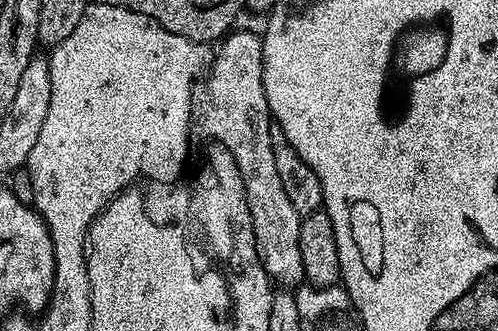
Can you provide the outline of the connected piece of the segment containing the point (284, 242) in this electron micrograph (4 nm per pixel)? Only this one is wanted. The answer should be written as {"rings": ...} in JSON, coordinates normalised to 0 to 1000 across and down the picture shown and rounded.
{"rings":[[[468,91],[440,124],[438,142],[432,148],[426,172],[426,187],[434,205],[428,208],[426,236],[412,251],[408,263],[400,263],[400,275],[394,278],[396,296],[406,296],[406,308],[414,320],[414,344],[434,350],[434,399],[440,402],[440,423],[446,426],[454,450],[462,465],[470,465],[470,489],[478,502],[478,526],[486,526],[486,550],[494,562],[494,622],[502,622],[502,659],[510,671],[510,731],[518,743],[518,779],[522,798],[534,816],[534,828],[546,843],[548,861],[560,864],[570,876],[586,876],[596,867],[610,846],[610,819],[606,816],[606,755],[598,755],[598,707],[602,704],[602,671],[606,656],[598,647],[598,634],[590,634],[590,619],[582,613],[582,598],[574,589],[574,574],[566,562],[566,535],[558,529],[558,511],[550,489],[550,441],[542,441],[542,381],[550,372],[546,356],[546,338],[538,326],[534,308],[534,272],[530,269],[530,251],[526,248],[526,199],[530,196],[530,127],[520,106],[514,109],[506,97],[480,97],[480,91]]]}

